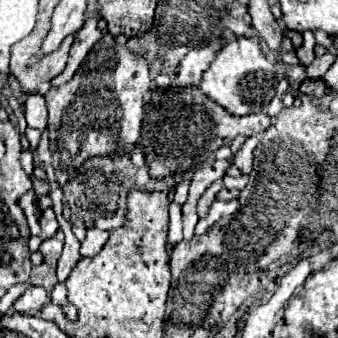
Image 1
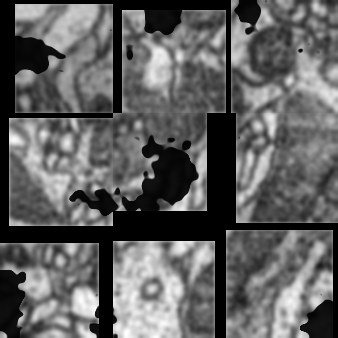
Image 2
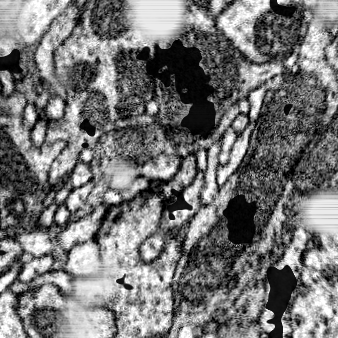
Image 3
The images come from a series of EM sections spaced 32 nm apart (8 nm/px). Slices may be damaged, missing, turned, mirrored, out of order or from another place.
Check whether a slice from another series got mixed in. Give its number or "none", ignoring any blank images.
none

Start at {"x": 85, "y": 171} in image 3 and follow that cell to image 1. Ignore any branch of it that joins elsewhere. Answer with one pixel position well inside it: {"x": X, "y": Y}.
{"x": 48, "y": 223}

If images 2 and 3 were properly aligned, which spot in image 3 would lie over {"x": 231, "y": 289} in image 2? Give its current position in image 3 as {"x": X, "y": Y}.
{"x": 221, "y": 263}

